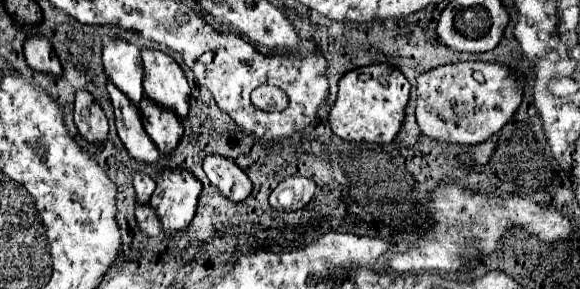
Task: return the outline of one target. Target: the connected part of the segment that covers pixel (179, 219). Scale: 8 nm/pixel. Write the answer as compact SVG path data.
M164 172L156 178L156 190L152 194L150 206L154 208L162 230L166 236L184 232L192 222L196 200L202 184L188 176L188 172Z

